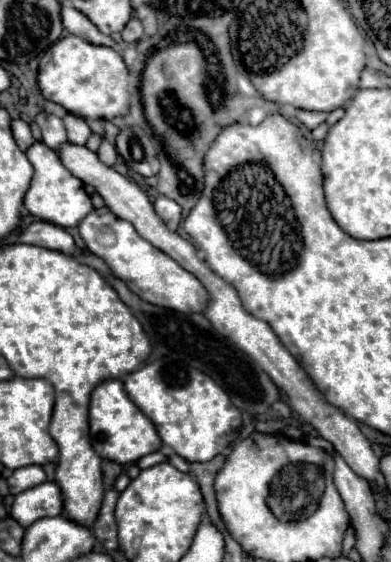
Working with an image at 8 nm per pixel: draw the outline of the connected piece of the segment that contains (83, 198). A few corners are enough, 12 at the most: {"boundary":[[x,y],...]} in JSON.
{"boundary":[[42,141],[24,207],[58,227],[94,211],[84,183]]}

